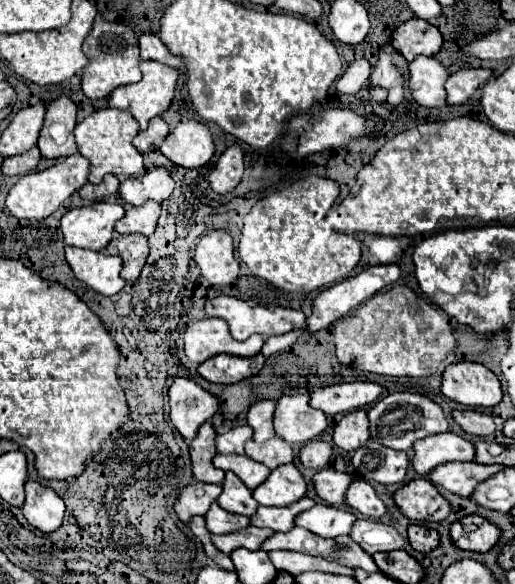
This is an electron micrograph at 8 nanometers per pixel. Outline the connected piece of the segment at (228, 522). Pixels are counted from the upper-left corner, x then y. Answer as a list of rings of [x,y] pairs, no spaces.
[[[212,503],[210,511],[206,513],[204,519],[206,519],[206,527],[218,535],[230,535],[230,533],[242,531],[244,527],[250,525],[250,517],[228,513],[218,503]]]

